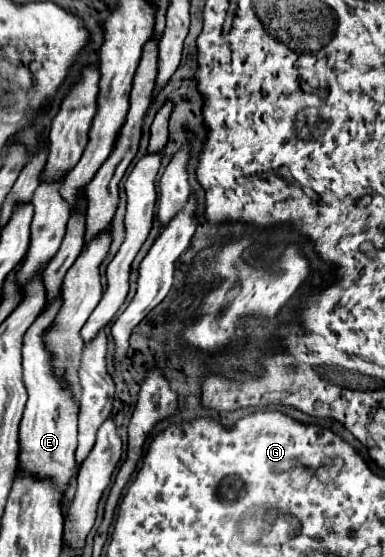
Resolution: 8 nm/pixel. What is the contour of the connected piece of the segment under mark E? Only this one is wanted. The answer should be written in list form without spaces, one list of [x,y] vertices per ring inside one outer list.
[[[62,294],[56,296],[50,306],[42,312],[42,316],[30,326],[26,332],[24,348],[22,348],[22,368],[24,368],[24,384],[28,390],[26,410],[20,422],[20,444],[22,444],[22,466],[28,474],[38,474],[44,478],[52,478],[62,490],[70,476],[74,474],[74,448],[76,448],[76,426],[80,404],[62,374],[54,368],[54,356],[46,348],[46,332],[54,324],[62,308]]]

